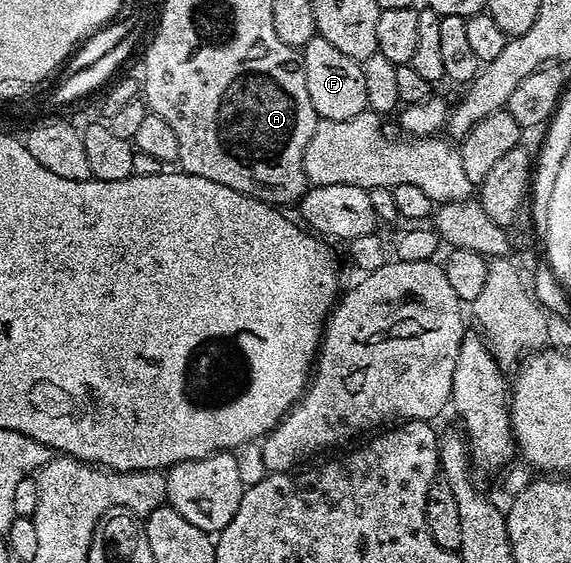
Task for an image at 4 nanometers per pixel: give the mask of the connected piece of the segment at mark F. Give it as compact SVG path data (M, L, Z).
M314 36L303 47L300 60L305 68L307 96L311 96L311 104L315 108L318 119L351 120L355 116L366 113L367 84L363 80L362 63L339 52L335 44L327 44L327 40L319 36Z

